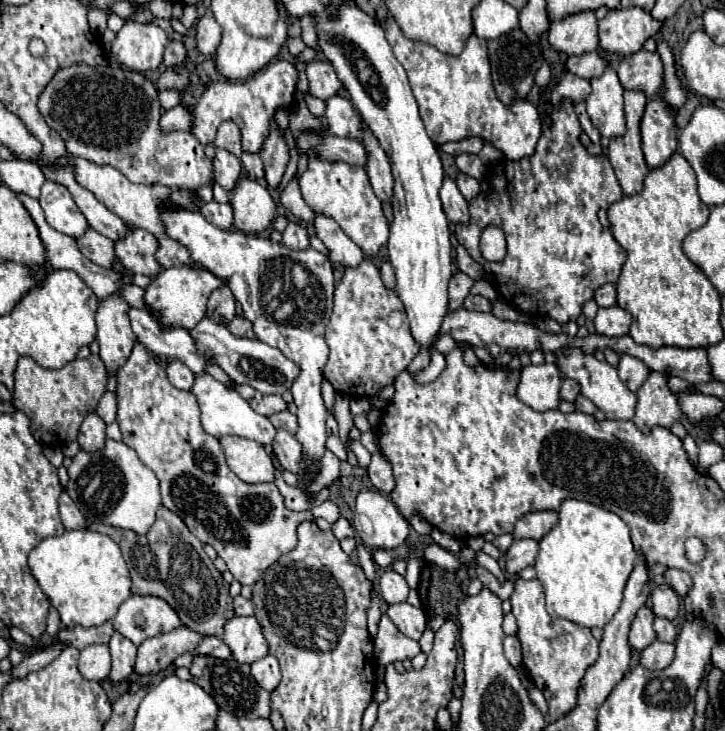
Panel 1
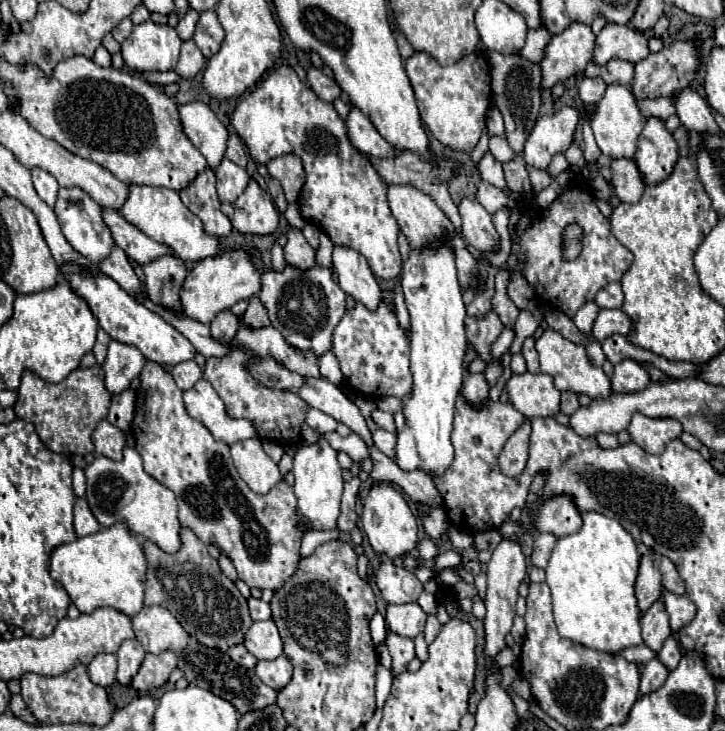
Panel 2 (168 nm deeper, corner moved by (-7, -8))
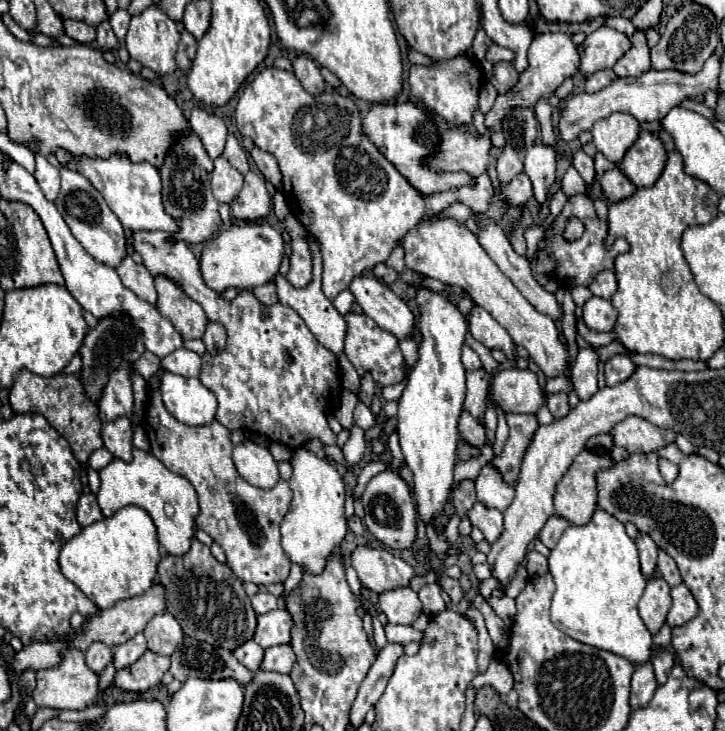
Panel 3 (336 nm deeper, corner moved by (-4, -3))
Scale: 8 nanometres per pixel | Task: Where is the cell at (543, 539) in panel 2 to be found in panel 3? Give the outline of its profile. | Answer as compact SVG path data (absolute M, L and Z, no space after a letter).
M552 515L552 517L546 521L546 525L542 527L538 539L540 539L548 549L552 549L552 547L558 543L560 535L564 533L564 529L566 529L568 525L570 525L570 523L568 523L566 519L560 519L560 517Z

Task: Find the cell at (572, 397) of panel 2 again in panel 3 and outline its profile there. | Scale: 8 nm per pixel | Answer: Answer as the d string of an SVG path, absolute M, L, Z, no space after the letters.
M552 393L552 395L548 395L546 407L548 407L548 409L550 409L550 413L554 415L554 419L564 417L564 415L570 411L568 395L566 395L566 393Z

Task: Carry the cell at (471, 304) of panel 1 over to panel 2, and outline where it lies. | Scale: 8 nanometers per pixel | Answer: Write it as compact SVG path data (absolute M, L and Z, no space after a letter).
M489 312L481 320L467 316L465 328L467 328L467 340L473 346L477 358L481 358L487 364L495 364L497 358L491 356L491 344L499 338L499 334L503 330L503 324L499 322L497 314Z

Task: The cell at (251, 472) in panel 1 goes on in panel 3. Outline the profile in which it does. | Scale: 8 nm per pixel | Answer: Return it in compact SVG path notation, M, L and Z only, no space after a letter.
M250 439L238 443L232 453L238 475L250 485L260 489L270 489L278 483L278 465L270 451Z

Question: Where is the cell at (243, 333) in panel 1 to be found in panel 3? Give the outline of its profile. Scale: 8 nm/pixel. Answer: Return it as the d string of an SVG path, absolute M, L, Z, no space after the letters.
M270 281L270 283L266 283L266 285L260 285L260 287L252 289L252 293L256 295L256 299L258 299L262 305L274 305L274 303L278 303L274 281Z

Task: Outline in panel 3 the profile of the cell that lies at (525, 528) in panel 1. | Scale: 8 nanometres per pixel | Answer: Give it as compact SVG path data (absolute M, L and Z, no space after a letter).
M584 449L556 485L554 493L556 517L564 517L572 525L586 525L596 509L594 473L610 465L612 465L610 457L602 457Z

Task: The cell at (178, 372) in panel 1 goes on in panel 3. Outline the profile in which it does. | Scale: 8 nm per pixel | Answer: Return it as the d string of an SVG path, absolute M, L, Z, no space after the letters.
M176 349L162 359L162 367L180 377L198 377L200 375L200 355L188 349Z

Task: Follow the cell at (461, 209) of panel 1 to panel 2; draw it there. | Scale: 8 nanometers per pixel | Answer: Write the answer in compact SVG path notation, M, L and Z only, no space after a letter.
M463 198L459 204L459 214L463 218L461 230L469 246L481 252L499 250L499 234L491 222L491 214L479 202Z

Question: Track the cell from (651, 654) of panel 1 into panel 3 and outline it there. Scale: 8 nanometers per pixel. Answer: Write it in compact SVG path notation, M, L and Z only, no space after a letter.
M646 661L644 665L638 665L634 675L632 675L632 693L630 693L630 707L638 709L648 705L648 701L652 699L654 691L656 691L658 683L654 677L654 667L650 661Z

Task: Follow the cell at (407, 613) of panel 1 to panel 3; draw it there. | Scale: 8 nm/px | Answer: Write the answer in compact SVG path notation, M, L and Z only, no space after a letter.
M400 587L380 593L378 607L394 625L412 625L422 613L422 603L418 599L418 593L412 591L410 587Z

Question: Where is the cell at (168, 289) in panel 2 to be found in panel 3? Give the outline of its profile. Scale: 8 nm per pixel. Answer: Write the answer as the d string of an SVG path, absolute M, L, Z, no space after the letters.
M154 275L154 285L158 293L158 311L174 323L184 339L200 339L208 323L204 309L166 275Z

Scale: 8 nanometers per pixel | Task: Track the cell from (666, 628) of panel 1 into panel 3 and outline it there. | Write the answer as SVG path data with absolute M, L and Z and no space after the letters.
M660 649L656 655L652 655L652 665L654 665L654 673L656 673L656 681L664 683L672 665L676 663L676 657L670 649Z

